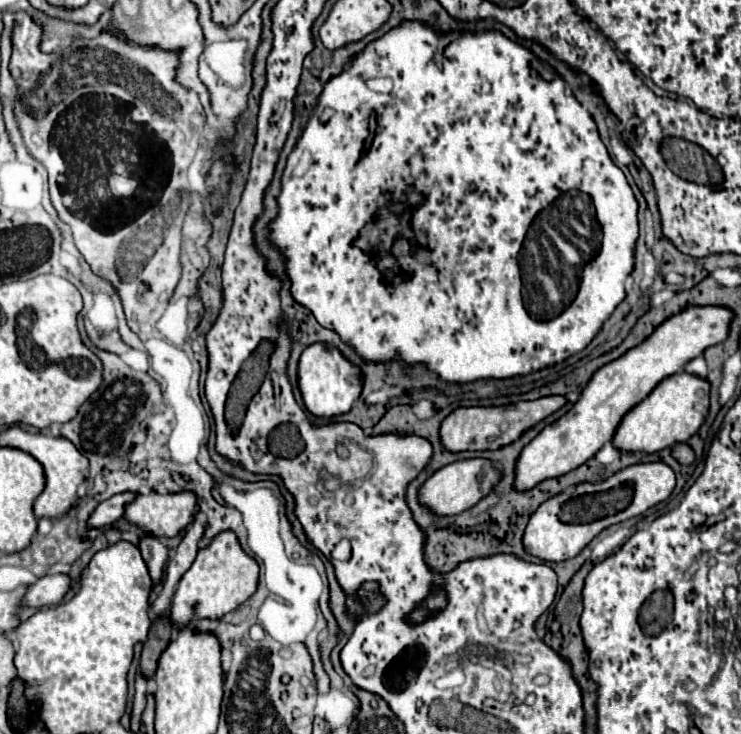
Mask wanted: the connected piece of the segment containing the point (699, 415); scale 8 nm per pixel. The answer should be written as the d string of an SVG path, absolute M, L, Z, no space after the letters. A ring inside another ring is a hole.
M682 373L666 377L654 387L654 391L644 401L640 401L622 417L612 437L612 445L620 451L656 453L676 443L688 441L700 429L708 413L708 391L710 391L708 381L696 375Z

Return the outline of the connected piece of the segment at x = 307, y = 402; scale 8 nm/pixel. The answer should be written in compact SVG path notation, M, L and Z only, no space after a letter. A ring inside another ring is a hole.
M314 343L312 347L306 347L300 355L298 389L302 393L302 401L308 413L312 413L314 417L332 419L348 413L354 399L360 397L360 391L362 391L360 369L354 367L350 361L346 361L336 347L326 343Z

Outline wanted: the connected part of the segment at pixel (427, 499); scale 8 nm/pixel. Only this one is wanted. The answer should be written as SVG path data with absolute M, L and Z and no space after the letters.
M464 459L464 461L456 461L450 463L448 467L442 467L440 471L432 473L418 491L418 499L420 505L428 507L428 511L432 511L434 515L458 515L470 507L474 507L482 497L486 497L492 487L498 483L500 479L500 471L496 471L496 467L488 461L488 459Z

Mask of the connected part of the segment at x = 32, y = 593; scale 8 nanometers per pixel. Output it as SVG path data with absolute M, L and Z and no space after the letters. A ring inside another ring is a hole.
M46 575L36 579L24 593L22 605L28 607L44 607L44 605L56 605L68 593L70 589L70 579L68 575Z

